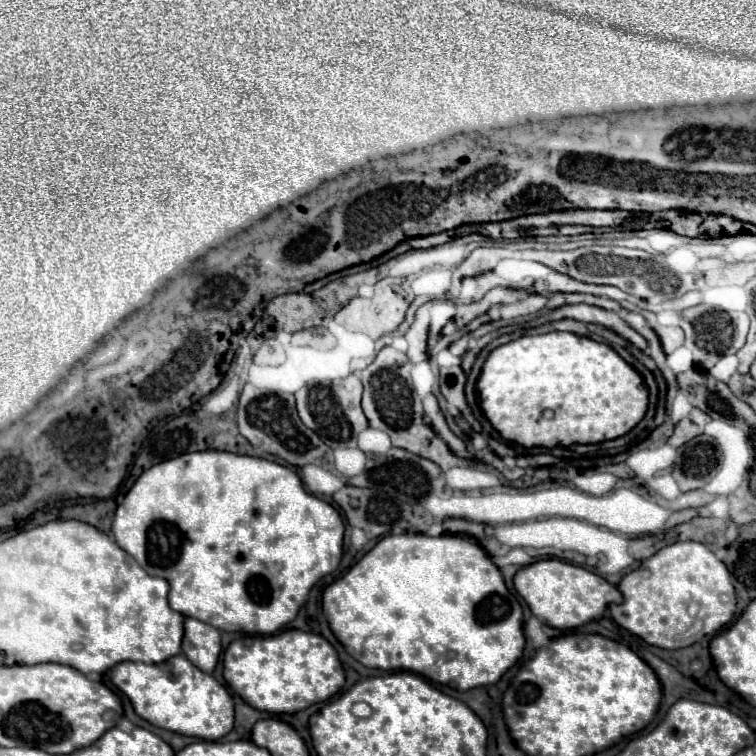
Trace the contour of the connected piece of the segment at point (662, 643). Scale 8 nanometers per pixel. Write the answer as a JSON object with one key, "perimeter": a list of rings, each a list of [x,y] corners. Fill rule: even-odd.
{"perimeter":[[[691,540],[661,548],[657,554],[643,560],[637,570],[623,576],[617,588],[625,600],[623,604],[609,606],[613,620],[647,644],[667,650],[685,648],[699,642],[703,636],[713,636],[731,622],[737,606],[731,574],[725,564],[707,546]],[[697,620],[701,626],[693,630]],[[685,632],[689,632],[689,636],[677,640],[677,636]]]}

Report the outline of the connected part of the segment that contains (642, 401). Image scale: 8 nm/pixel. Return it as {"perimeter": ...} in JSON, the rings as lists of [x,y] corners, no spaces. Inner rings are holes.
{"perimeter":[[[571,332],[521,336],[495,348],[483,364],[477,392],[493,428],[525,448],[615,440],[643,420],[649,404],[643,378],[609,344]]]}

